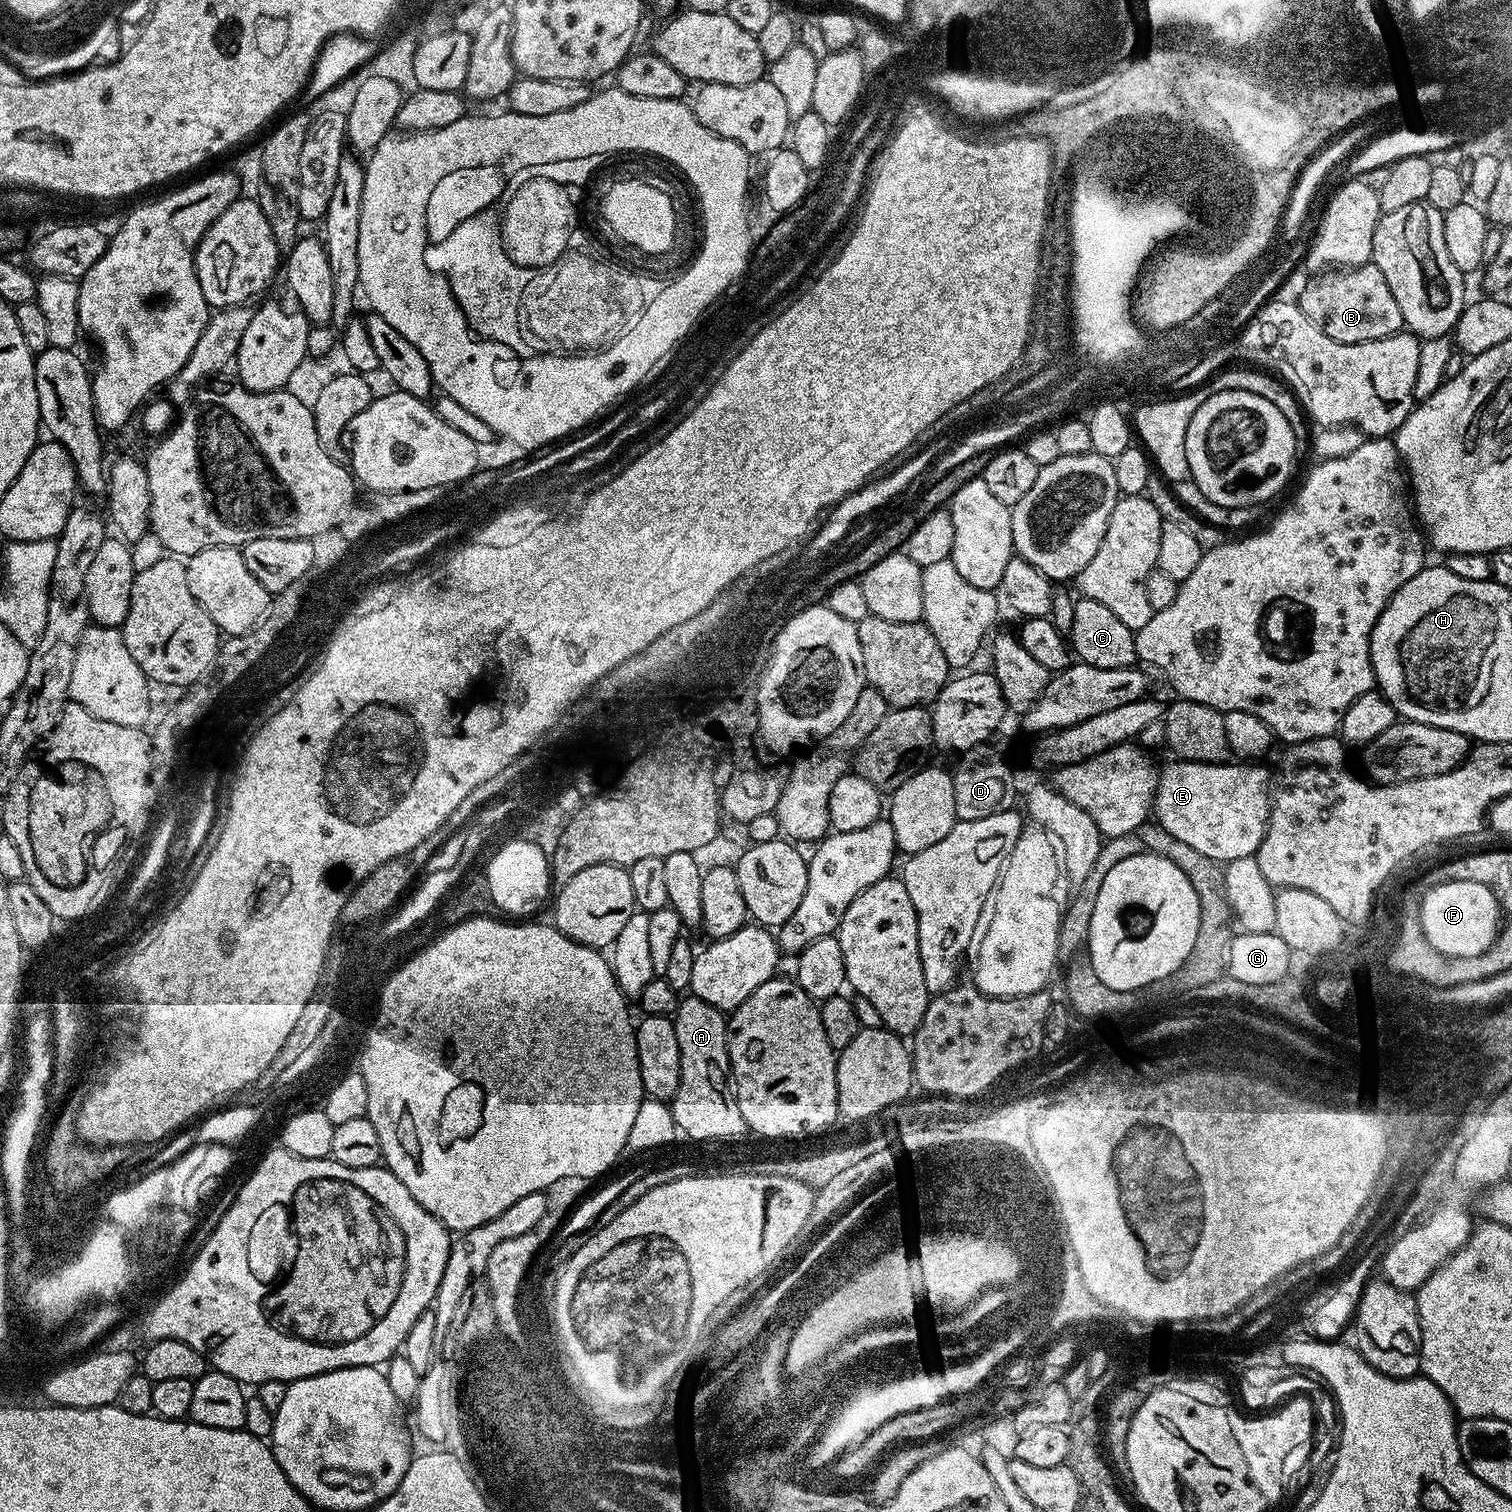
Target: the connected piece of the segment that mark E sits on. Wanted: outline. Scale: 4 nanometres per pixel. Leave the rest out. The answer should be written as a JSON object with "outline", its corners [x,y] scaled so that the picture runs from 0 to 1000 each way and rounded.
{"outline":[[[778,502],[778,505],[769,506],[765,521],[763,542],[769,549],[784,557],[789,562],[805,570],[830,567],[837,550],[839,539],[841,535],[842,517],[833,504],[813,504],[811,505],[793,505],[789,503]]]}

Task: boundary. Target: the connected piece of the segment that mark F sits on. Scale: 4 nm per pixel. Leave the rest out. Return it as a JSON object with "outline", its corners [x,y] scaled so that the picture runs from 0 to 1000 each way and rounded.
{"outline":[[[956,583],[942,589],[940,594],[940,615],[948,628],[957,632],[975,634],[988,623],[993,613],[992,597],[980,583]]]}

